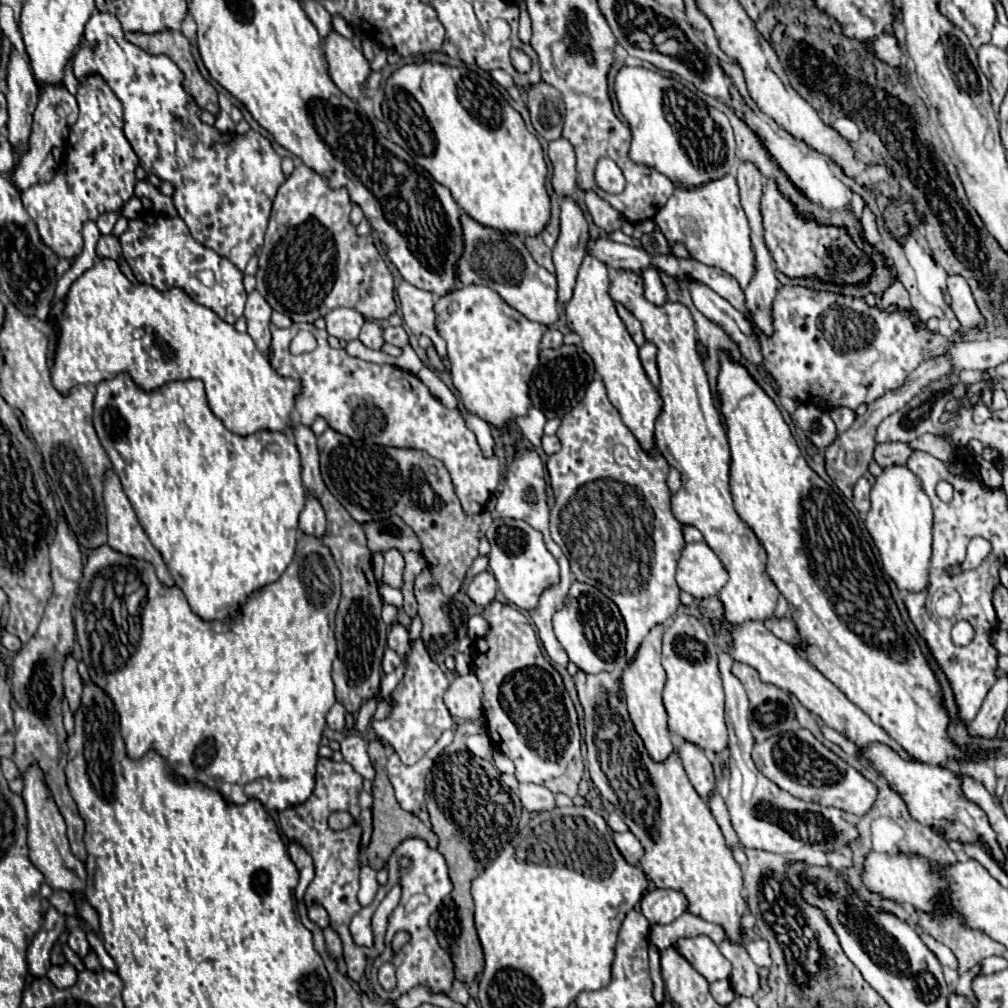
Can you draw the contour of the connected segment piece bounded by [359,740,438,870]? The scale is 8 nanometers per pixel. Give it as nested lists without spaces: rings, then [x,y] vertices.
[[[372,740],[368,744],[368,756],[372,760],[372,766],[376,770],[376,778],[374,778],[374,788],[372,788],[372,796],[374,796],[374,834],[372,834],[372,842],[370,846],[365,847],[362,852],[360,849],[361,865],[369,865],[372,868],[386,868],[386,860],[390,858],[390,852],[394,852],[394,848],[398,848],[398,844],[402,844],[402,840],[406,840],[406,836],[422,836],[422,840],[426,840],[426,844],[430,844],[430,848],[438,846],[438,838],[436,834],[426,828],[414,814],[406,812],[400,808],[400,804],[394,798],[394,788],[386,776],[386,752],[380,740]]]

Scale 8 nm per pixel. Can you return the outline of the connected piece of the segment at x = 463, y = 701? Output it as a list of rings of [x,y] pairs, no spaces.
[[[474,674],[456,676],[444,694],[444,704],[452,716],[480,718],[482,716],[482,686]]]

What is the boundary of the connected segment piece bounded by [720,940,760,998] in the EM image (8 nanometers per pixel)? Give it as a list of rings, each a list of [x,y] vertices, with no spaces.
[[[722,942],[720,952],[724,954],[726,960],[732,964],[732,974],[730,974],[730,984],[736,994],[742,996],[756,996],[760,992],[760,976],[758,976],[758,966],[752,964],[748,952],[744,946],[732,944],[732,942]]]

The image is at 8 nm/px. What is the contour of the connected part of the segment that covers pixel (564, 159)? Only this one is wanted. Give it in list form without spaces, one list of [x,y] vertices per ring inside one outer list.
[[[558,138],[550,142],[548,158],[554,166],[552,186],[562,196],[572,196],[576,192],[576,156],[574,148],[566,138]]]

